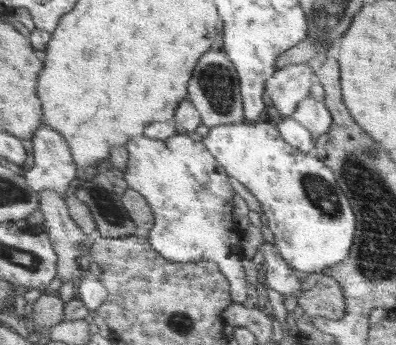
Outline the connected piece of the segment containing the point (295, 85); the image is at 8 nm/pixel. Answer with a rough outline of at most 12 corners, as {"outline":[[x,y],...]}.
{"outline":[[309,63],[284,66],[265,87],[272,122],[290,117],[310,95]]}

